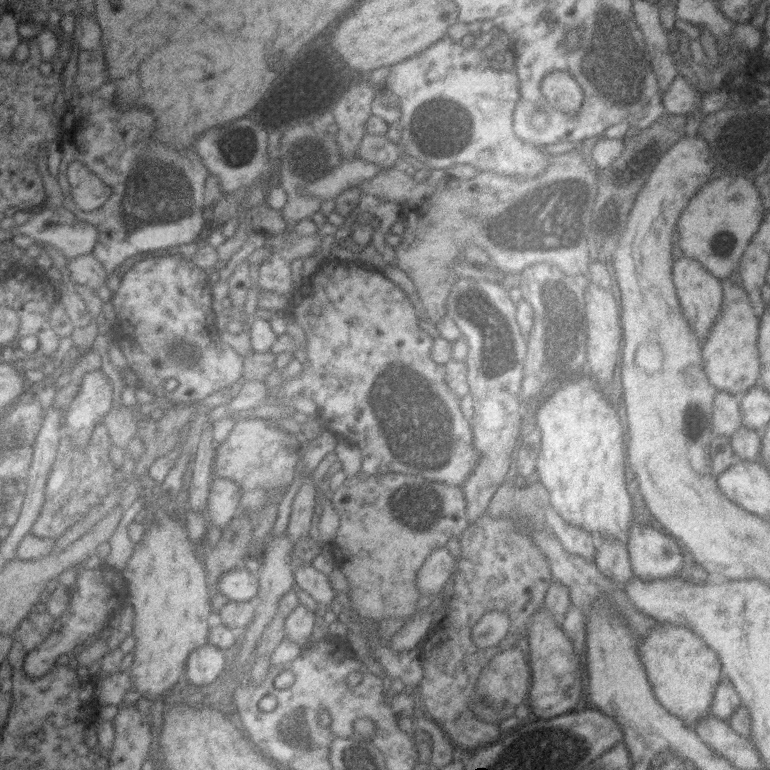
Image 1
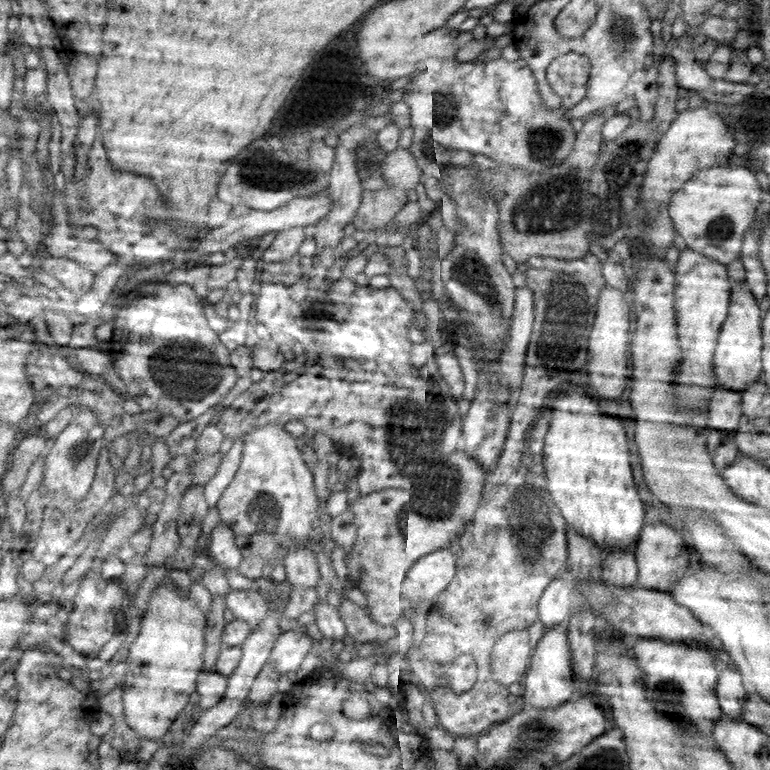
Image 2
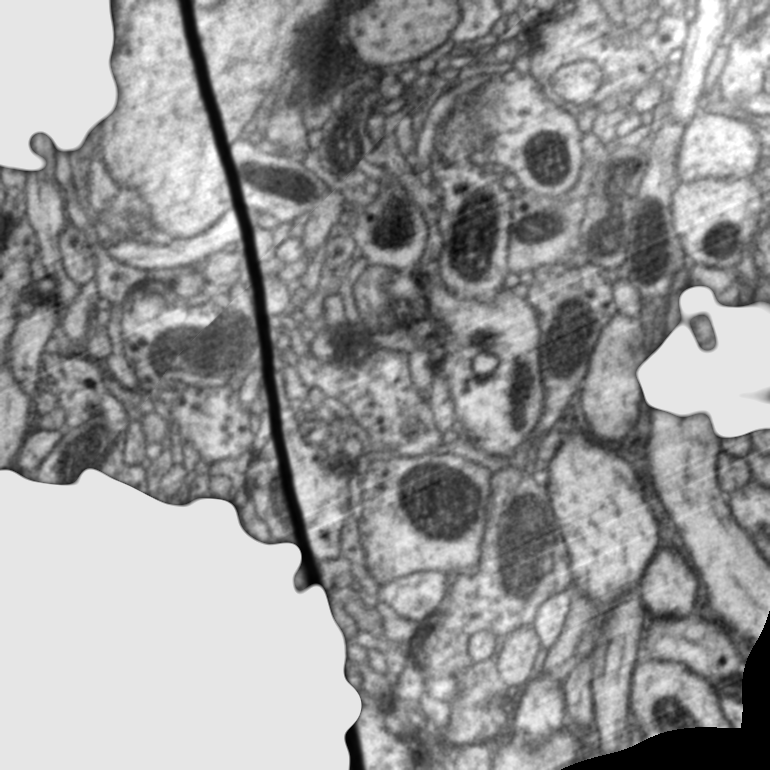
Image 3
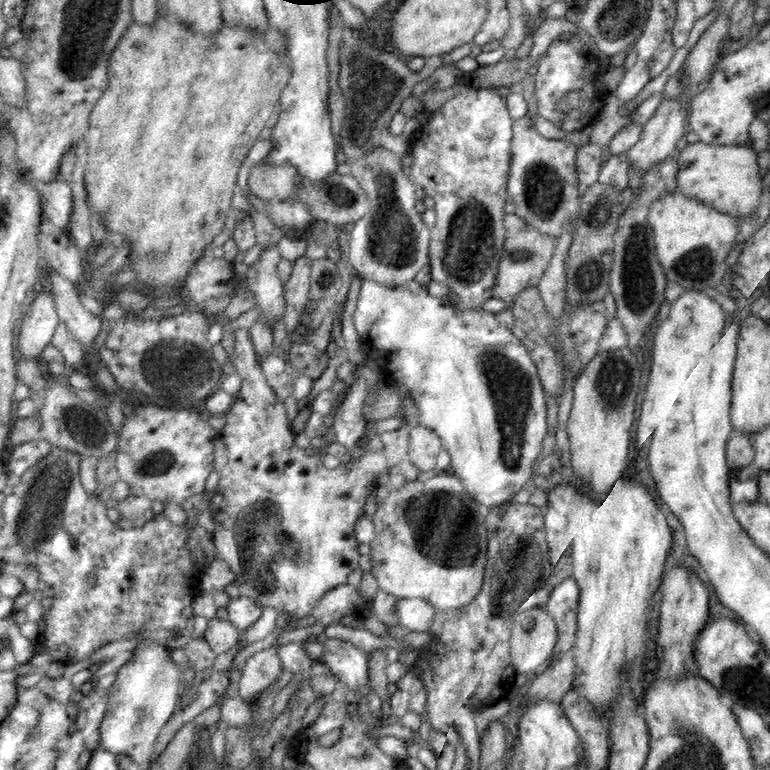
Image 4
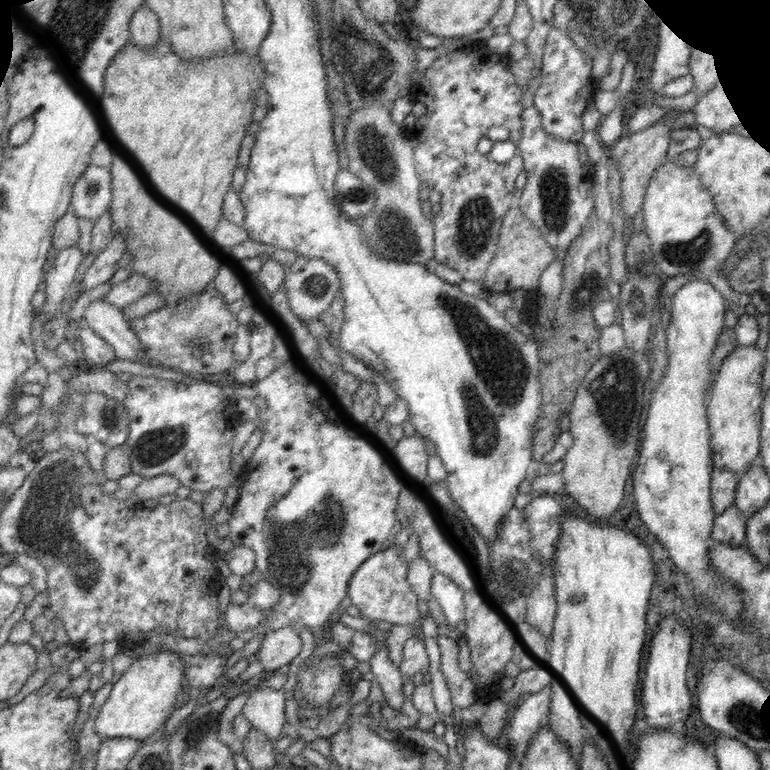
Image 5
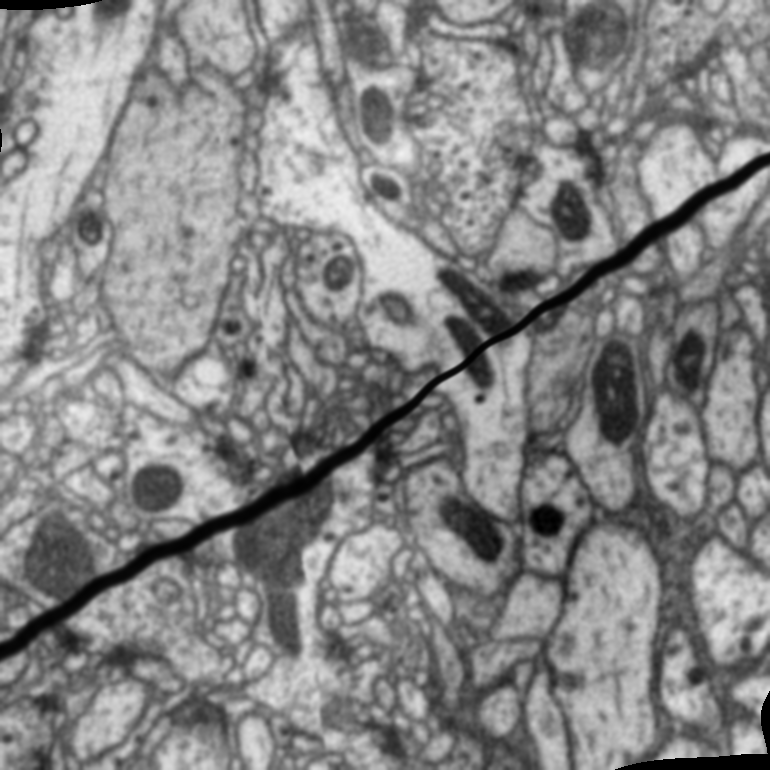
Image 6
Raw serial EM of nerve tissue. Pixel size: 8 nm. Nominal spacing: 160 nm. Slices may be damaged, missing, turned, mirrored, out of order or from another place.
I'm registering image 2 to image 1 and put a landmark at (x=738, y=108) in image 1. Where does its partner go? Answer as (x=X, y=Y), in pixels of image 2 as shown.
(x=738, y=90)

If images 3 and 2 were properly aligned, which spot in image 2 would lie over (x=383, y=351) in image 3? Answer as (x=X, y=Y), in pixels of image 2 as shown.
(x=384, y=378)

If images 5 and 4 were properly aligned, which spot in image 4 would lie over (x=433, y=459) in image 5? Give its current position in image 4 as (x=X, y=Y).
(x=441, y=459)

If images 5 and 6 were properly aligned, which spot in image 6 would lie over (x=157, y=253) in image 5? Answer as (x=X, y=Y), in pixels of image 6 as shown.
(x=153, y=287)

